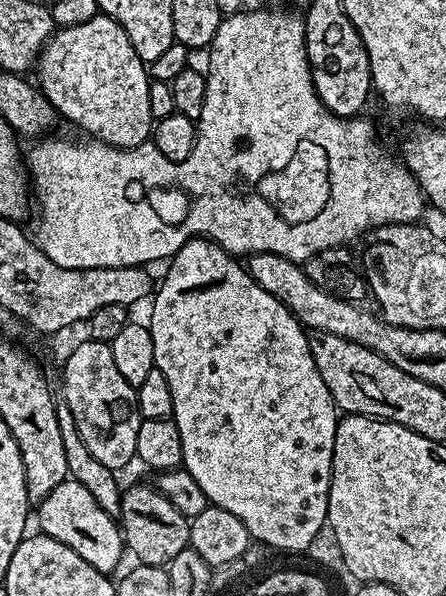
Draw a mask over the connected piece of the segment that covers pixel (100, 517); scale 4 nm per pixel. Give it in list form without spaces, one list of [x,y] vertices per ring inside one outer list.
[[[65,479],[47,497],[42,499],[35,507],[35,523],[39,526],[40,534],[49,535],[55,541],[75,549],[83,561],[87,561],[95,569],[106,573],[113,573],[113,570],[121,563],[123,554],[122,532],[118,520],[114,516],[103,513],[99,509],[99,501],[79,485],[79,481]]]

